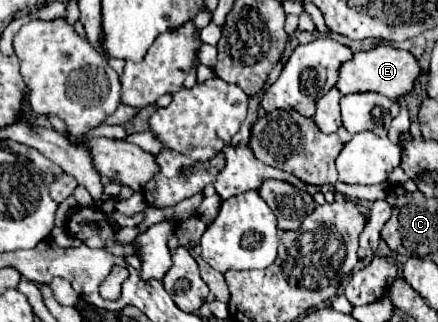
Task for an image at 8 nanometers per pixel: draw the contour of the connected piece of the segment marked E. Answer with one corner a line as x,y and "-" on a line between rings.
379,45
371,51
359,51
359,53
355,53
355,57
351,61
343,63
343,67
339,71
337,89
343,95
373,91
373,93
385,95
391,101
395,101
401,95
411,93
419,75
421,75
421,65
419,65
419,61
415,59
413,53
409,53
405,49
391,47
391,45

